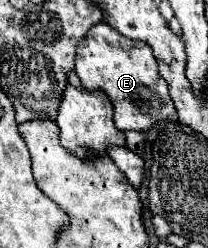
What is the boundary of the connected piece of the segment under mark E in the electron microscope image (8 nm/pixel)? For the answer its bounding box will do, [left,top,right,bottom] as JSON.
[75,21,175,131]

